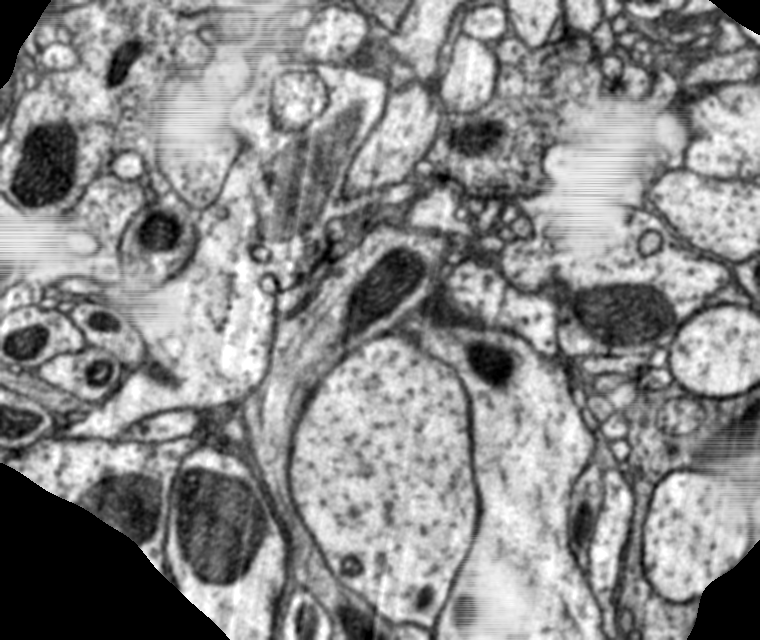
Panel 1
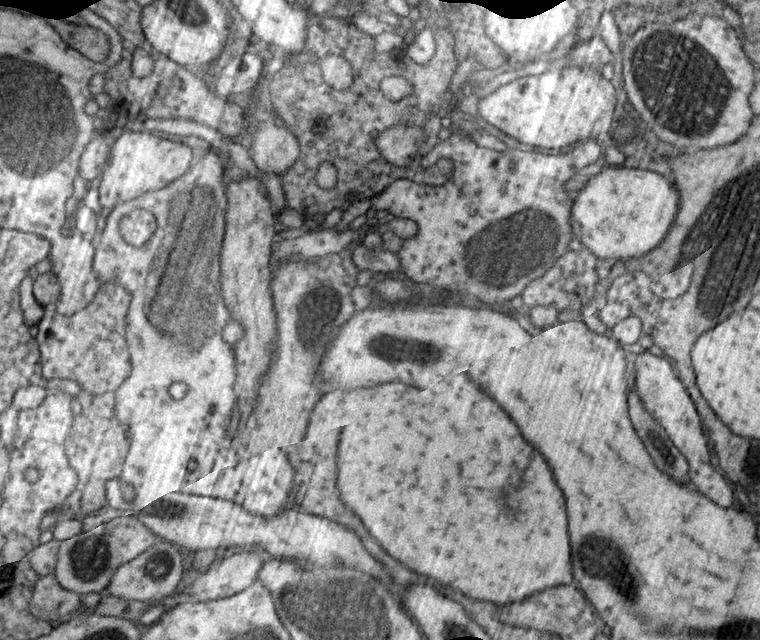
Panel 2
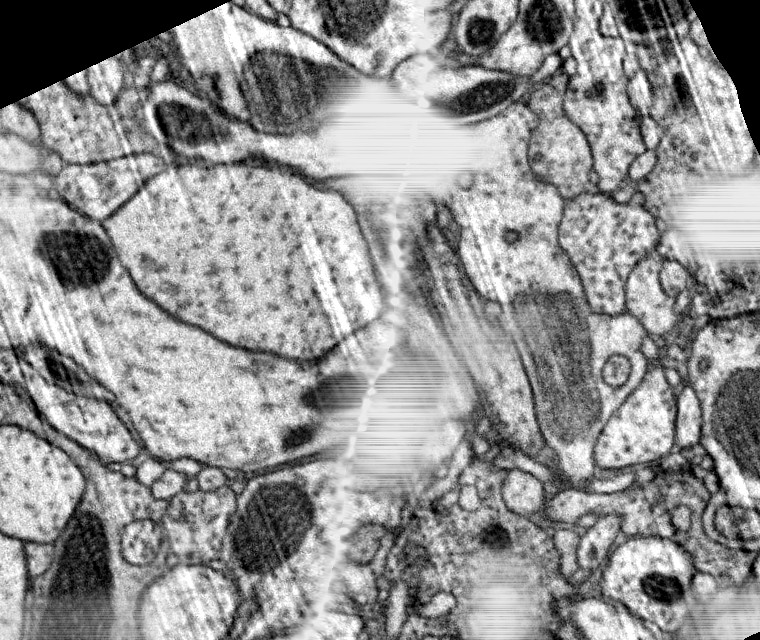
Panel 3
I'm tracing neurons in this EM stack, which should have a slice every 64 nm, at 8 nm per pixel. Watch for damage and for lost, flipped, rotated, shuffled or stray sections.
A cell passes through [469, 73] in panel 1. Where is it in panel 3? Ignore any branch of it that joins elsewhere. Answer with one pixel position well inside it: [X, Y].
[523, 493]

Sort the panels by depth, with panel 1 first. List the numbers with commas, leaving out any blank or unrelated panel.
1, 2, 3

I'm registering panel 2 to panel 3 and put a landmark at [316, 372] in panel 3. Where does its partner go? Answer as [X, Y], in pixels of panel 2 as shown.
[396, 372]

